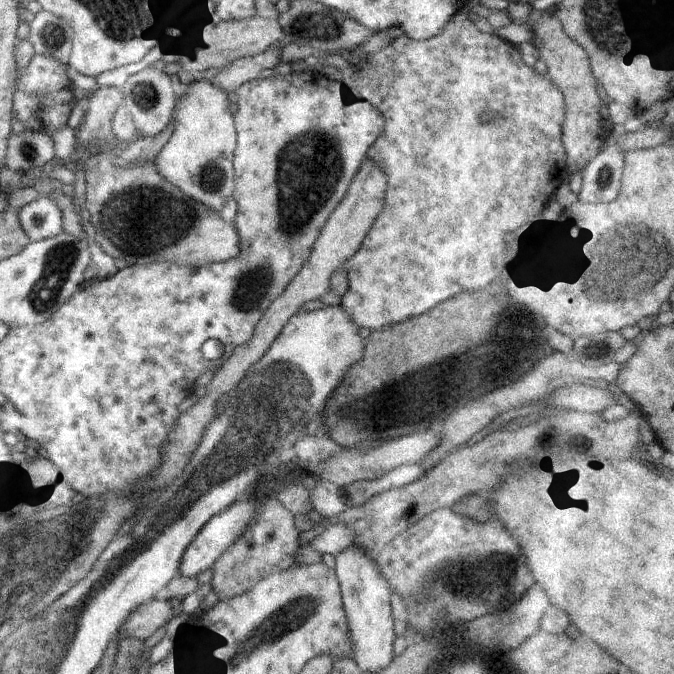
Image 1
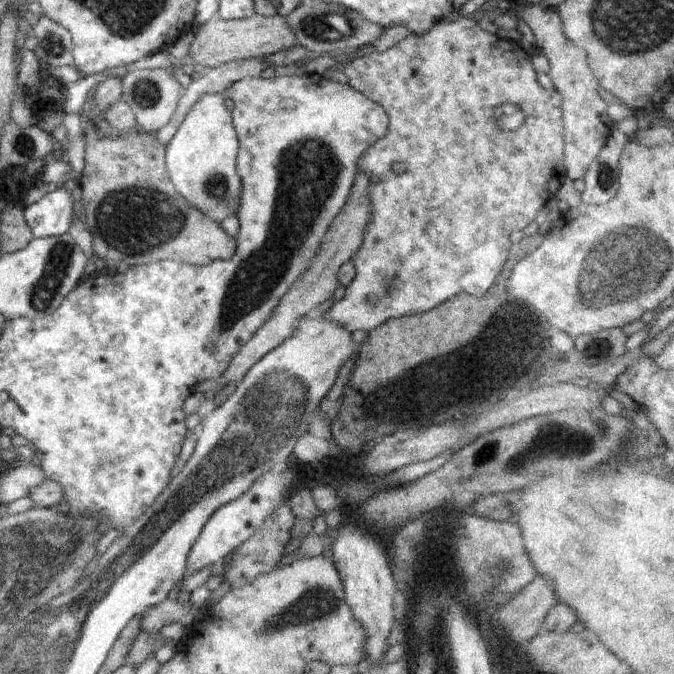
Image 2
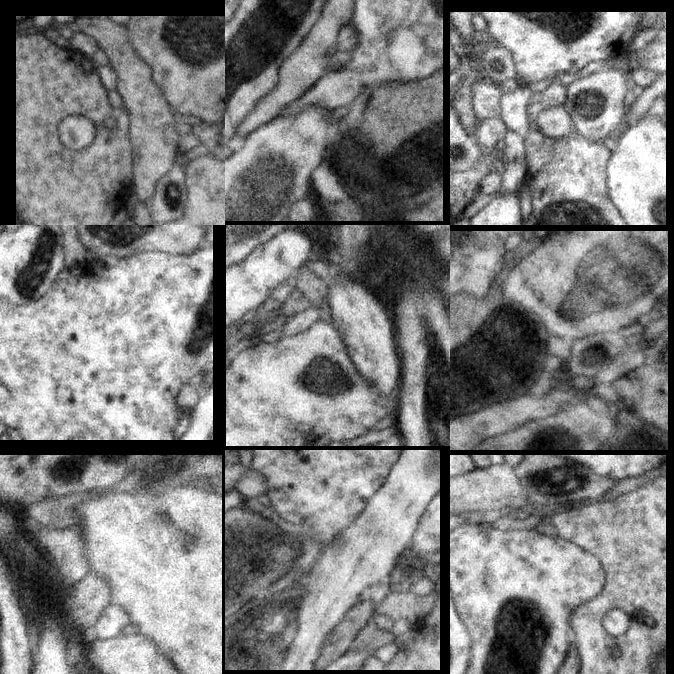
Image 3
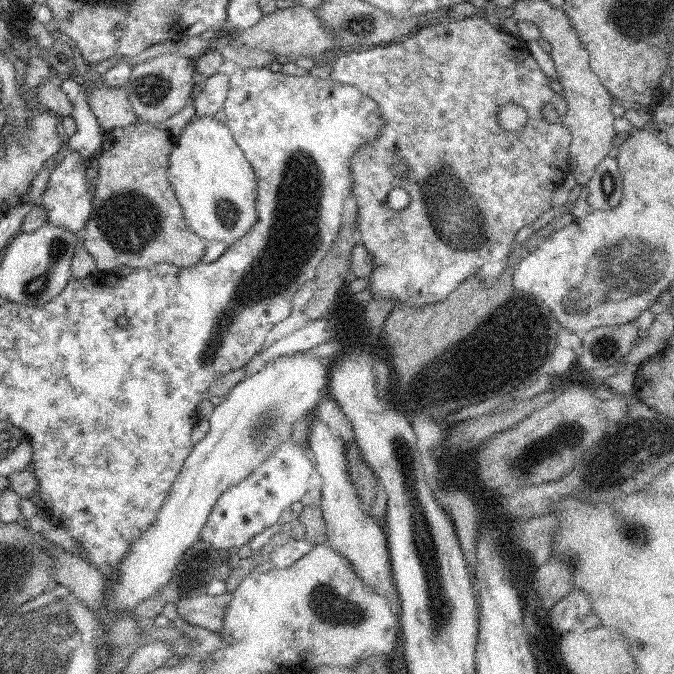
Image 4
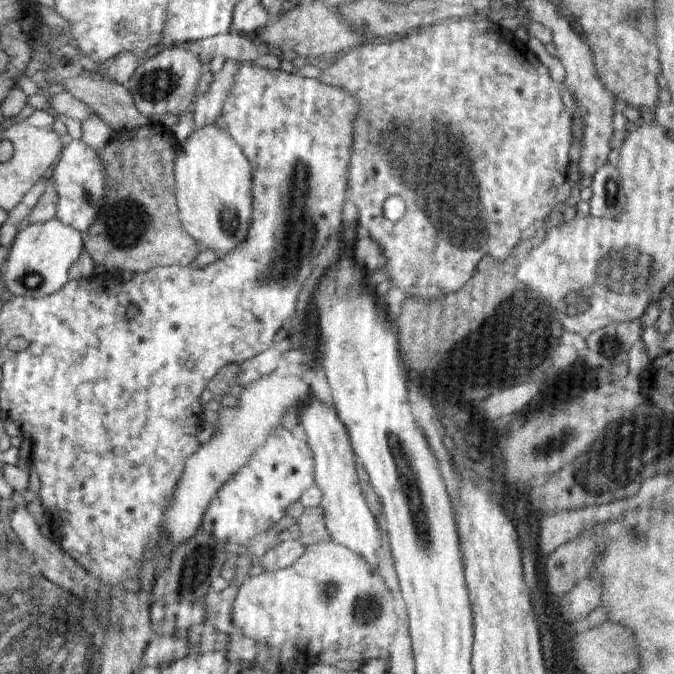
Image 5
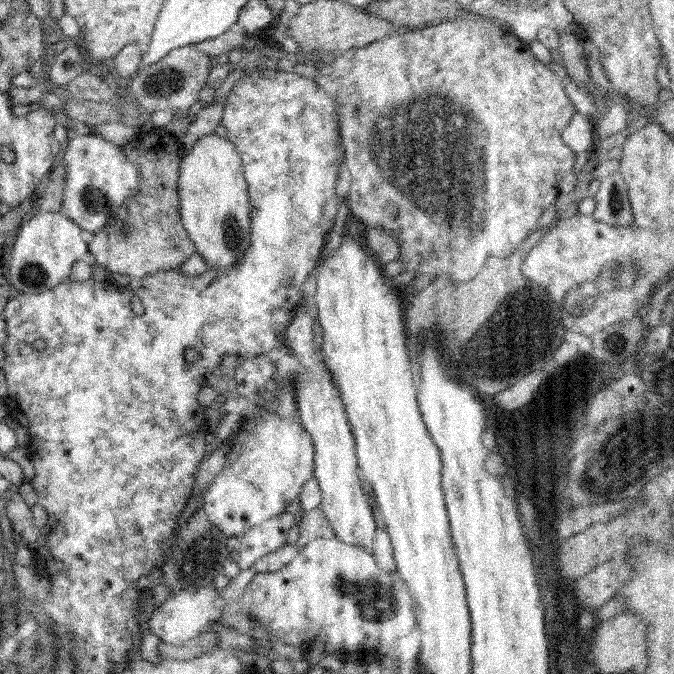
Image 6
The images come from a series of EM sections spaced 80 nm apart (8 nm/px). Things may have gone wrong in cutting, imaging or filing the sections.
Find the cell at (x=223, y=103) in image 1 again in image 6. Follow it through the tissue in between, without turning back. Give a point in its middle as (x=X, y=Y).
(x=215, y=202)

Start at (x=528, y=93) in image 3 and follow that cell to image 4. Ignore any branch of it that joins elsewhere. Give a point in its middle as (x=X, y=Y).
(x=86, y=142)

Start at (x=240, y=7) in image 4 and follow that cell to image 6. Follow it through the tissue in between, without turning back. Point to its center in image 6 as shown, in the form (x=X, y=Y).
(x=257, y=18)

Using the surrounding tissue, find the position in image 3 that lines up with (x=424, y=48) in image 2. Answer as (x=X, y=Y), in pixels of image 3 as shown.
(x=640, y=502)

